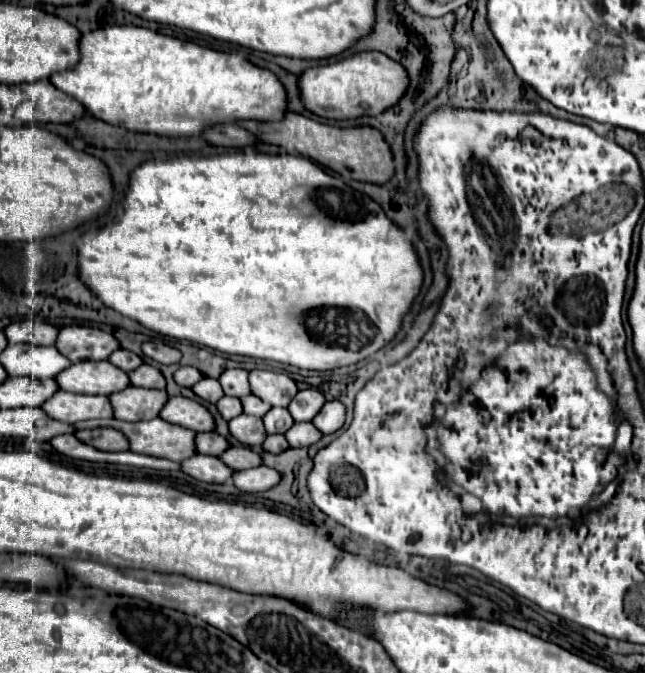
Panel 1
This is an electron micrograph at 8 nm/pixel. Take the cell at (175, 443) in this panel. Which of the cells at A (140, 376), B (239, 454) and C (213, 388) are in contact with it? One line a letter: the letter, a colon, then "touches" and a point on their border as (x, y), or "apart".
A: apart
B: apart
C: apart

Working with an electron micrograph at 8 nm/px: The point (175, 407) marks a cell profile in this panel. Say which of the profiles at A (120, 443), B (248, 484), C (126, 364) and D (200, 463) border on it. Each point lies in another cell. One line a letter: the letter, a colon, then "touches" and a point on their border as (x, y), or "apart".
A: apart
B: apart
C: apart
D: apart

